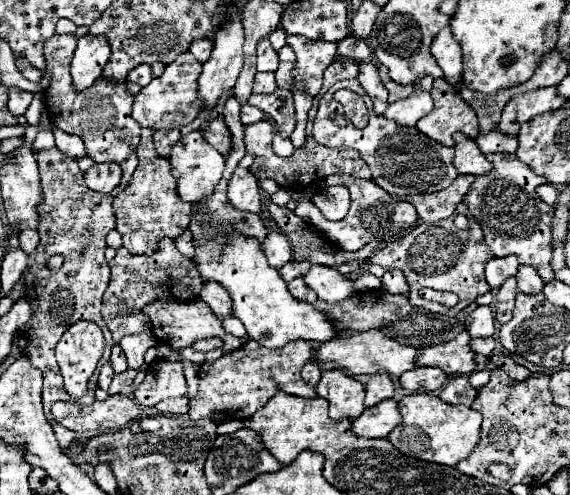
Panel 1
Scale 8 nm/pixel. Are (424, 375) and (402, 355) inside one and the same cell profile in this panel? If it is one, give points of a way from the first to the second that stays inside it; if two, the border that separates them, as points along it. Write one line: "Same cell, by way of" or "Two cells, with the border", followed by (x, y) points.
Two cells, with the border (399, 379), (405, 372), (413, 370), (413, 368), (416, 367)

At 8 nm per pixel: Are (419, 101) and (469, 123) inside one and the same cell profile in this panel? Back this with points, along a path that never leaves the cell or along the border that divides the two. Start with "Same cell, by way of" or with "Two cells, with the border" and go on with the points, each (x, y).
Two cells, with the border (416, 127), (417, 122), (421, 120), (423, 116), (428, 116), (434, 110), (434, 102), (432, 100), (430, 92)

